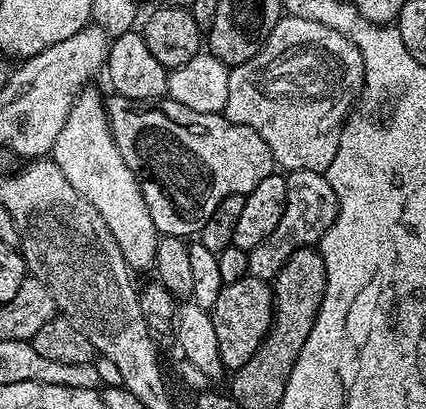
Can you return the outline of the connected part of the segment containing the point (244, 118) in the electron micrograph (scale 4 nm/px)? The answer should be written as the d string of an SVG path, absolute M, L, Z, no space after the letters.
M282 16L273 33L263 43L263 47L247 63L234 65L227 79L227 103L223 116L237 125L251 127L267 143L274 162L282 170L306 169L316 173L325 173L335 151L339 147L341 127L350 116L349 101L345 97L337 98L337 81L325 73L309 73L308 65L329 65L333 57L337 61L349 61L354 50L348 37L325 28L318 21L305 21L303 27L309 33L293 33L299 25L298 18Z

